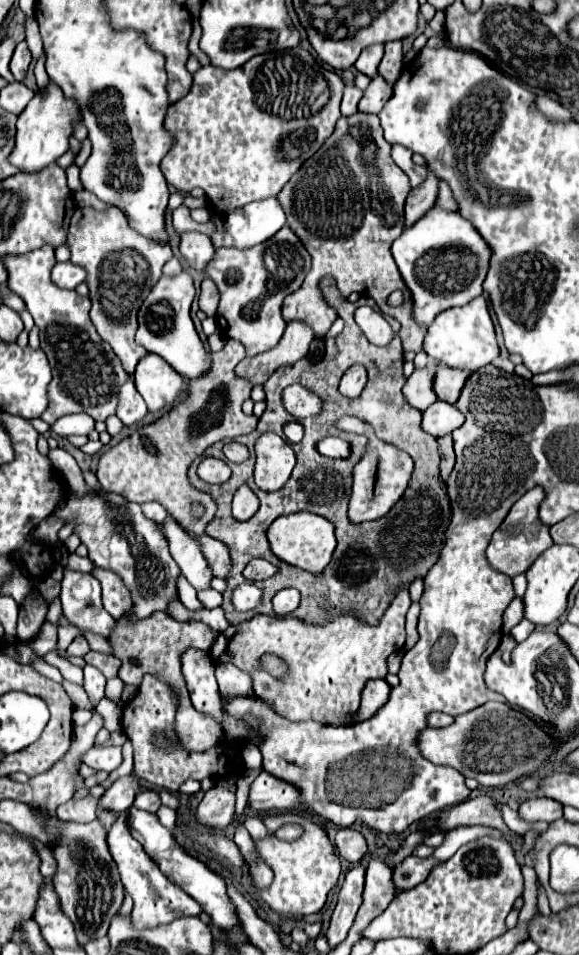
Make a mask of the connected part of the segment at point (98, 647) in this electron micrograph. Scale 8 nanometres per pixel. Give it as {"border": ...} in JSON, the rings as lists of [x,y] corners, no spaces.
{"border":[[[84,633],[84,637],[88,639],[88,643],[90,643],[90,649],[92,649],[92,651],[106,653],[106,655],[110,655],[110,653],[112,653],[112,649],[108,647],[108,641],[106,641],[104,637],[98,637],[98,635],[92,635],[92,633]]]}

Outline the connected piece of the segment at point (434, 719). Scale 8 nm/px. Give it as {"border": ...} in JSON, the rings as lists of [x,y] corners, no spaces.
{"border":[[[432,711],[426,719],[428,719],[430,727],[446,727],[446,725],[450,725],[454,721],[454,717],[450,717],[446,713],[436,713],[436,711]]]}

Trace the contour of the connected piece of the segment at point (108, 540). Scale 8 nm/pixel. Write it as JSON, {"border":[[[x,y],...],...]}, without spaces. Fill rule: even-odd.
{"border":[[[70,491],[64,493],[60,507],[54,515],[76,523],[76,533],[88,547],[88,559],[106,571],[116,573],[130,591],[132,605],[122,615],[130,623],[148,619],[152,613],[162,611],[170,615],[170,603],[178,599],[178,577],[180,567],[170,555],[168,539],[162,533],[162,525],[144,517],[138,503],[130,503],[116,493],[90,493],[76,499]]]}

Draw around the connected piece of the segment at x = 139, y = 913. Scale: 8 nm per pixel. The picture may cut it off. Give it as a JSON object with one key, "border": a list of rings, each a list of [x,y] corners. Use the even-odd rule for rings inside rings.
{"border":[[[126,813],[118,815],[118,821],[114,827],[108,831],[108,849],[110,855],[118,867],[120,879],[124,883],[124,889],[132,895],[134,899],[134,909],[132,909],[132,919],[136,927],[156,927],[162,923],[170,923],[176,917],[182,915],[200,915],[202,909],[198,903],[194,903],[192,897],[188,897],[180,887],[170,883],[162,871],[152,863],[152,859],[146,855],[144,847],[130,835],[128,823],[126,823]]]}

